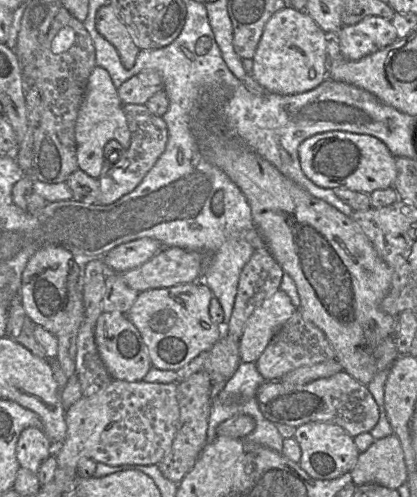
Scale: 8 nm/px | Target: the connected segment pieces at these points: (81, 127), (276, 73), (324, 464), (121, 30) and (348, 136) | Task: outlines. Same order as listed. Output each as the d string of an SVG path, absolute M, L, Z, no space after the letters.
M96 66L89 77L86 94L76 121L75 137L78 167L95 179L100 177L104 147L110 140L118 141L124 149L130 146L130 131L124 104L108 71L100 66Z
M287 5L266 23L253 62L251 75L268 93L295 95L313 90L328 78L326 33L305 10Z
M309 422L296 427L294 438L298 441L302 453L298 464L316 479L331 480L350 473L360 454L354 437L337 424Z
M110 4L98 10L96 28L117 49L123 66L126 69L131 69L135 65L140 48L136 45L131 32Z
M343 131L319 133L304 140L298 153L305 176L322 188L346 188L370 195L374 190L393 187L397 176L396 157L371 135Z

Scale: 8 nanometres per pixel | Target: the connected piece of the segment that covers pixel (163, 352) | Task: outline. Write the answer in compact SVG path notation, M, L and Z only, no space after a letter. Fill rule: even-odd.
M203 281L150 289L138 294L126 315L140 332L153 367L177 371L222 337L224 328L214 323L209 314L213 297L211 289Z

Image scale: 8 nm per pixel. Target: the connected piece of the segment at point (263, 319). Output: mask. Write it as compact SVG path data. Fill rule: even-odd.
M281 289L266 298L249 317L240 337L241 361L256 362L270 340L296 310L289 296Z

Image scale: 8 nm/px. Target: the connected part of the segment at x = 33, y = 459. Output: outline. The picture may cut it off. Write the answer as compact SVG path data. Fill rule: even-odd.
M27 427L22 430L16 445L20 467L37 473L40 465L53 453L53 444L42 429Z

